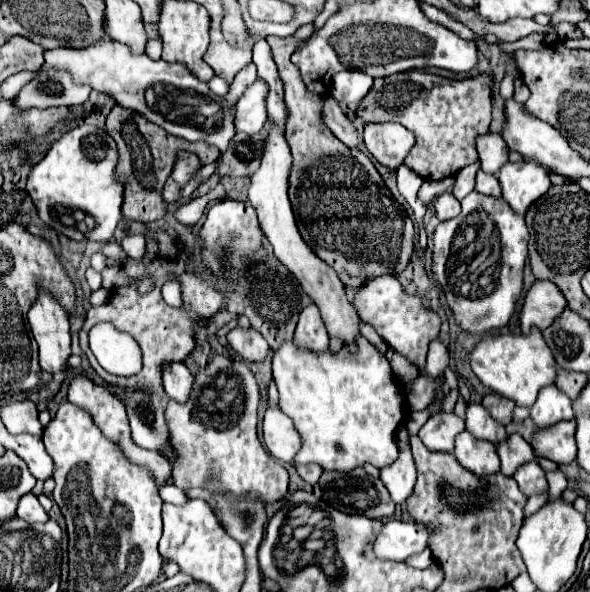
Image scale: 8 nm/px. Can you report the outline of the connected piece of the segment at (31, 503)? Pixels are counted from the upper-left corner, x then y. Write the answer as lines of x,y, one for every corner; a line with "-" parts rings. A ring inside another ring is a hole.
28,492
26,496
20,498
16,514
18,514
22,520
26,520
28,524
34,524
34,522
46,522
46,520
48,520
46,510
40,506
36,494
32,494
32,492

